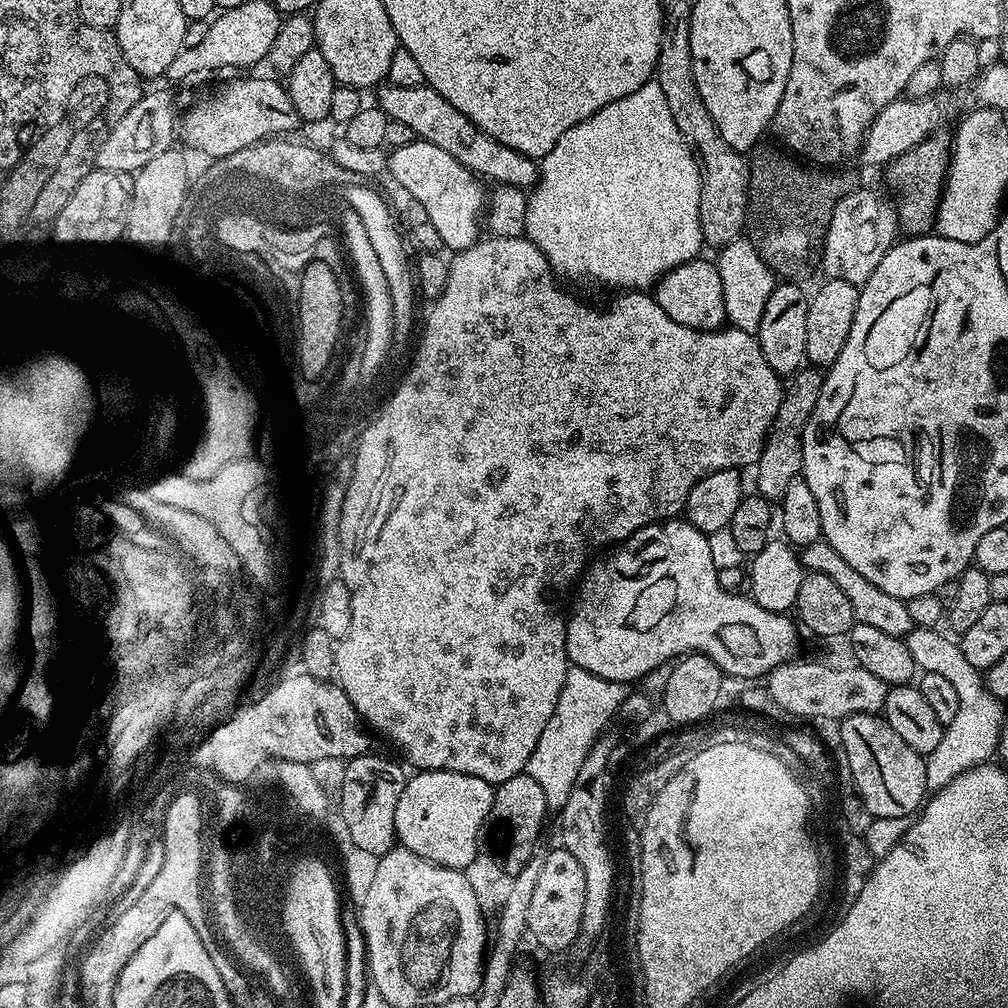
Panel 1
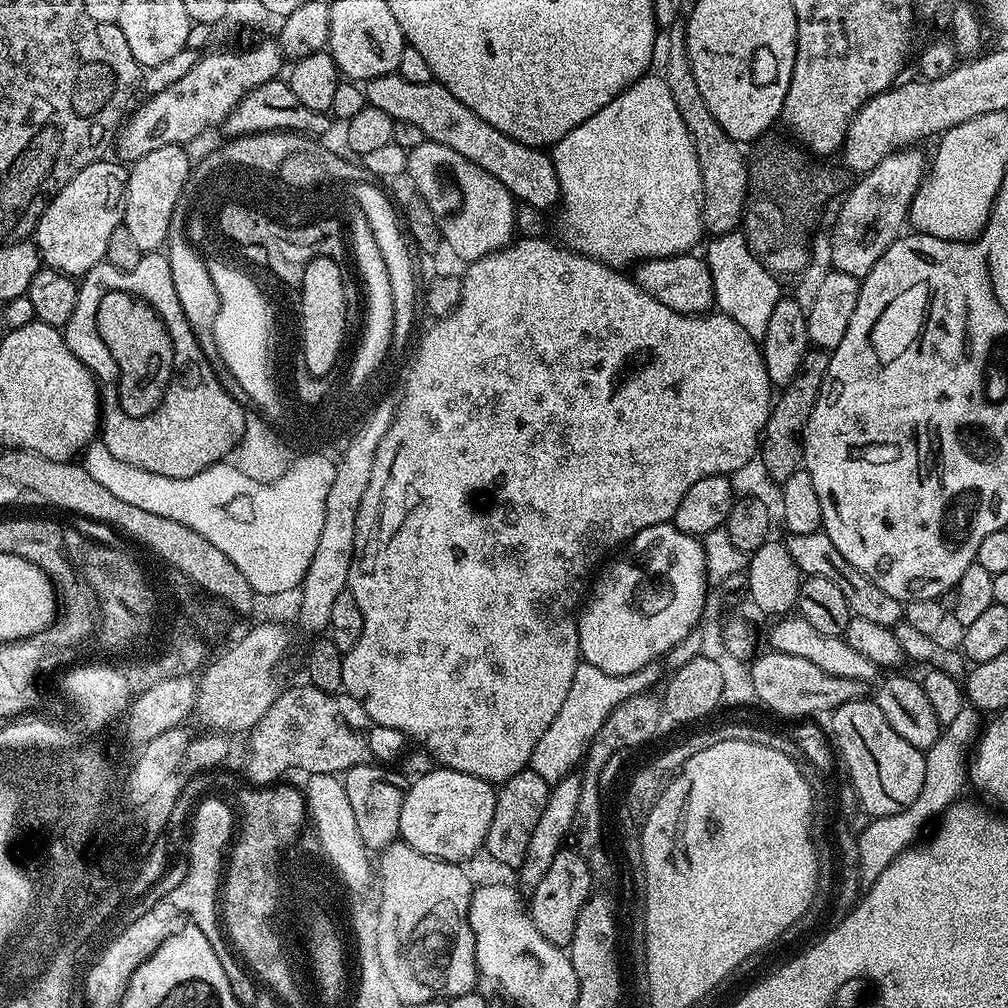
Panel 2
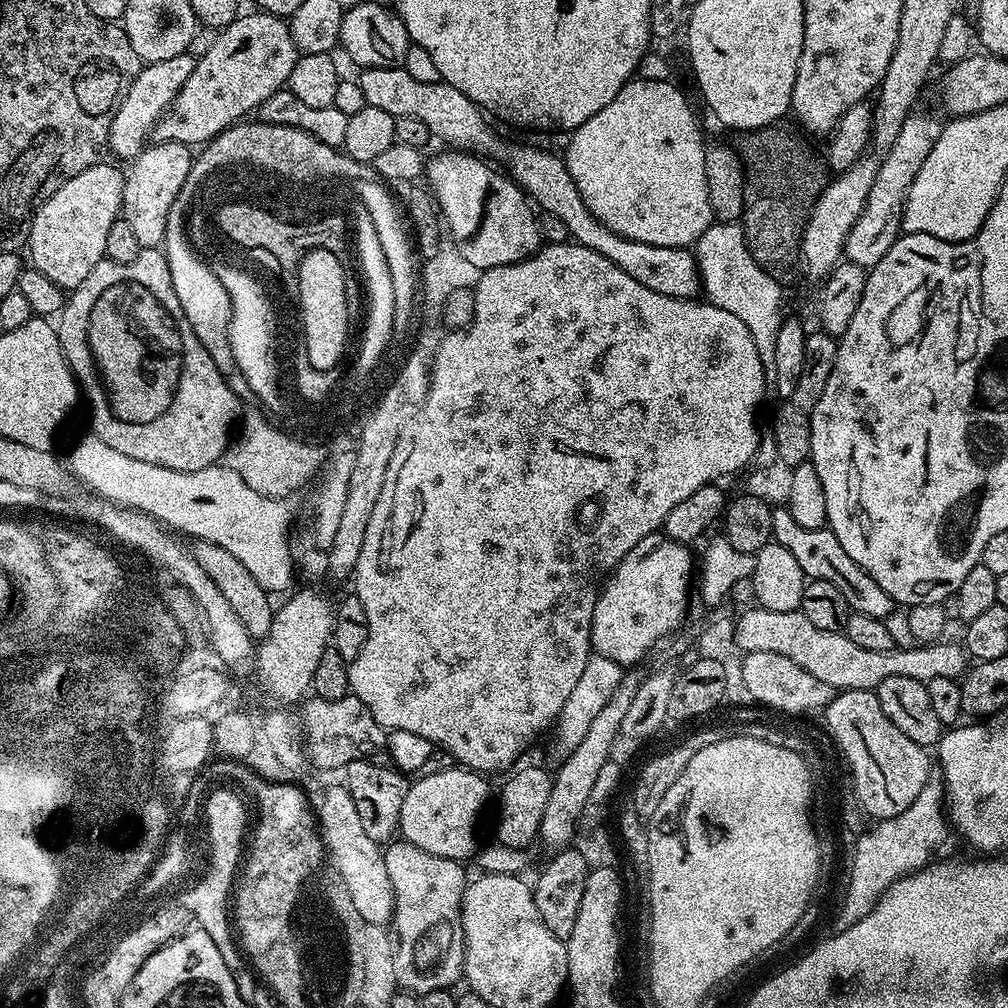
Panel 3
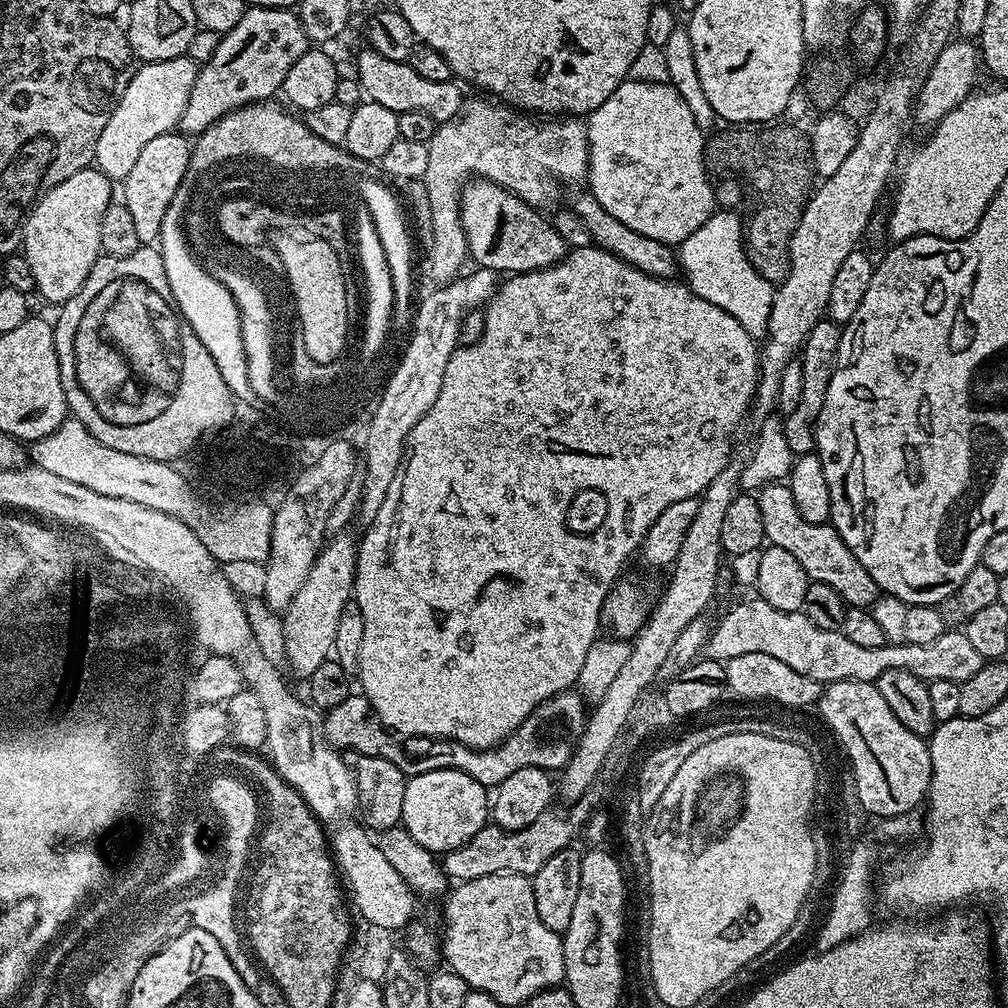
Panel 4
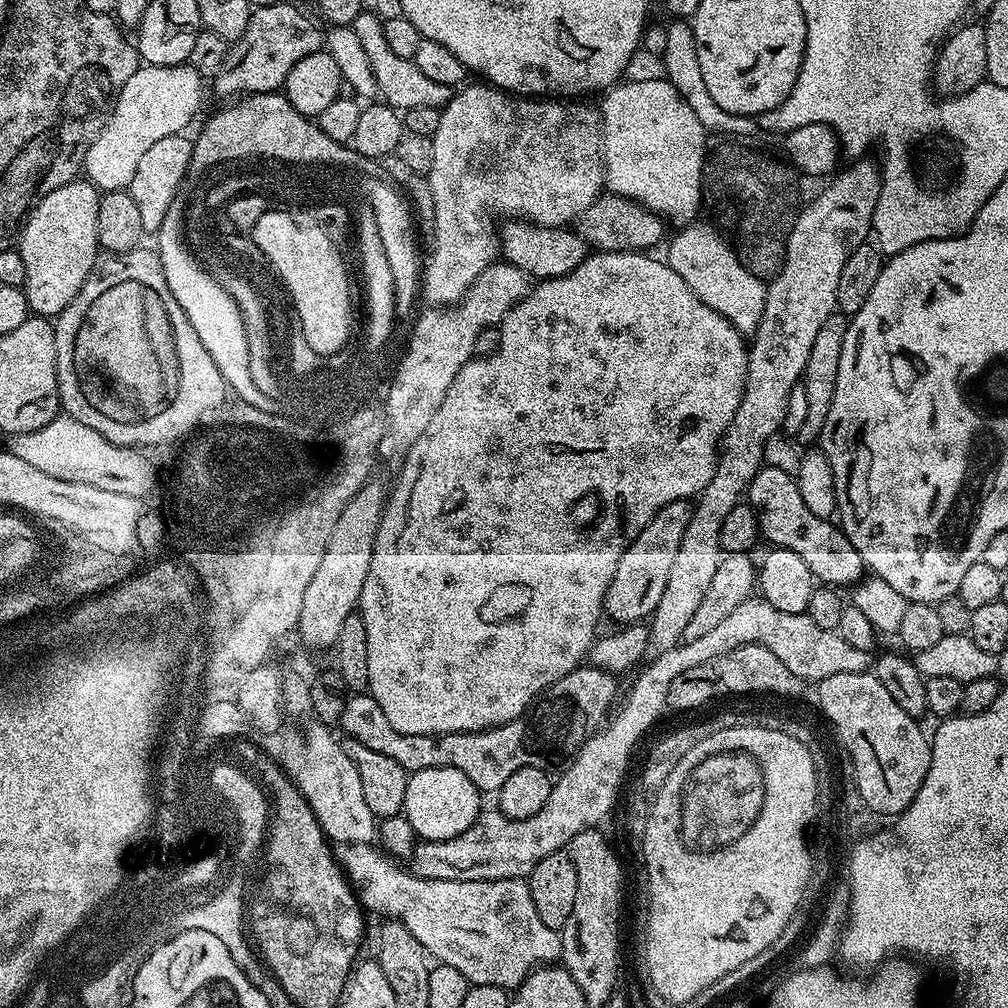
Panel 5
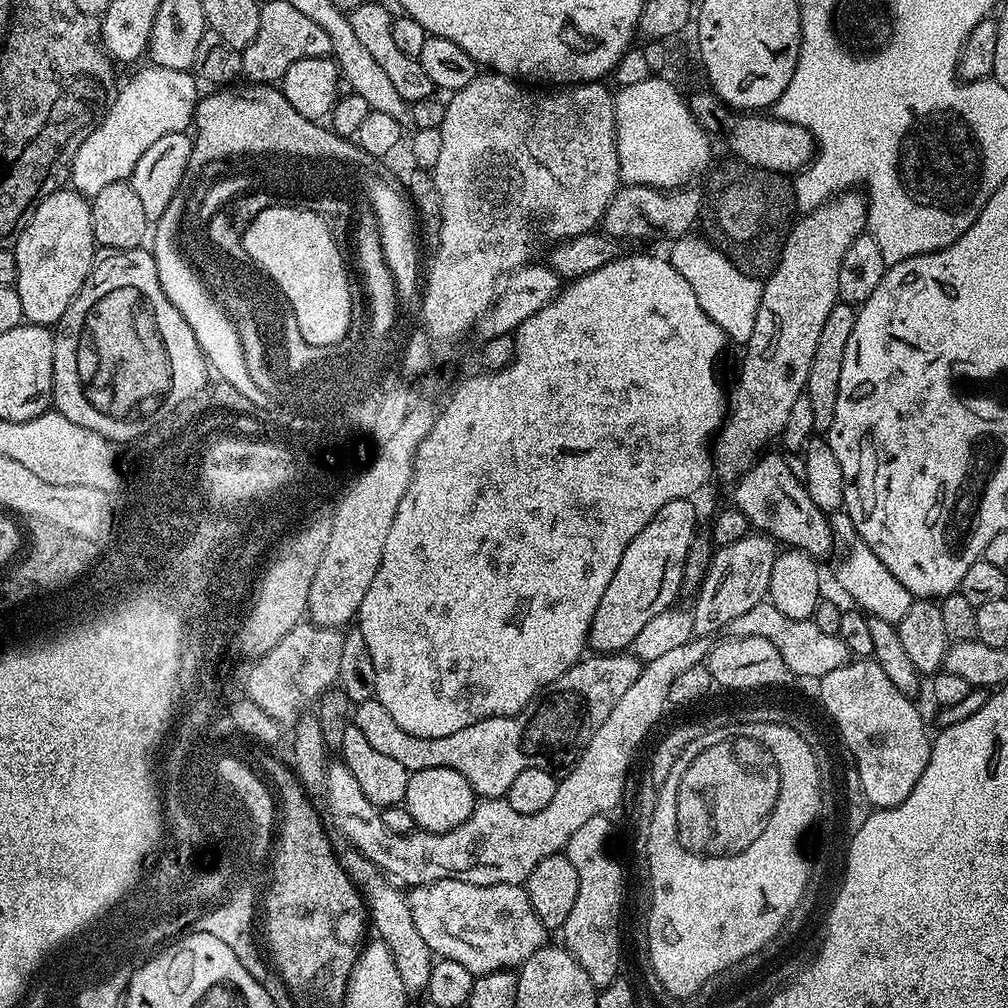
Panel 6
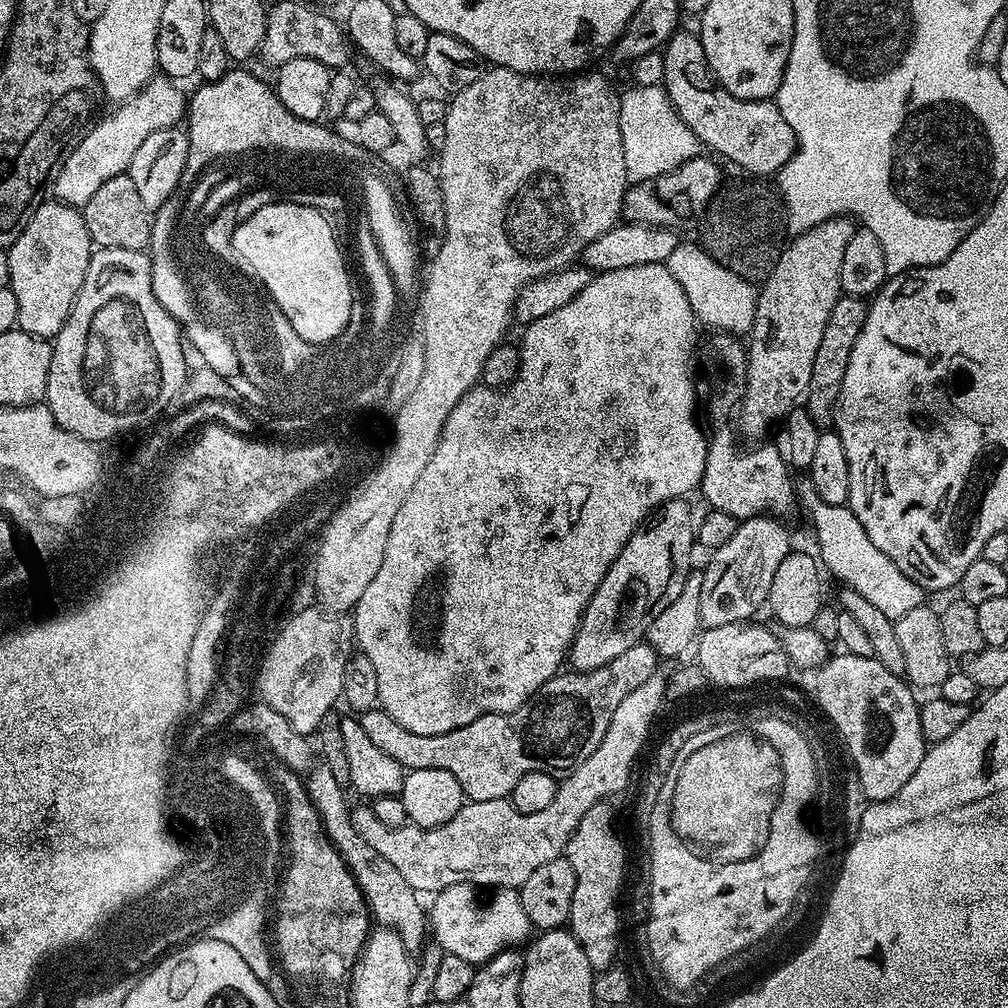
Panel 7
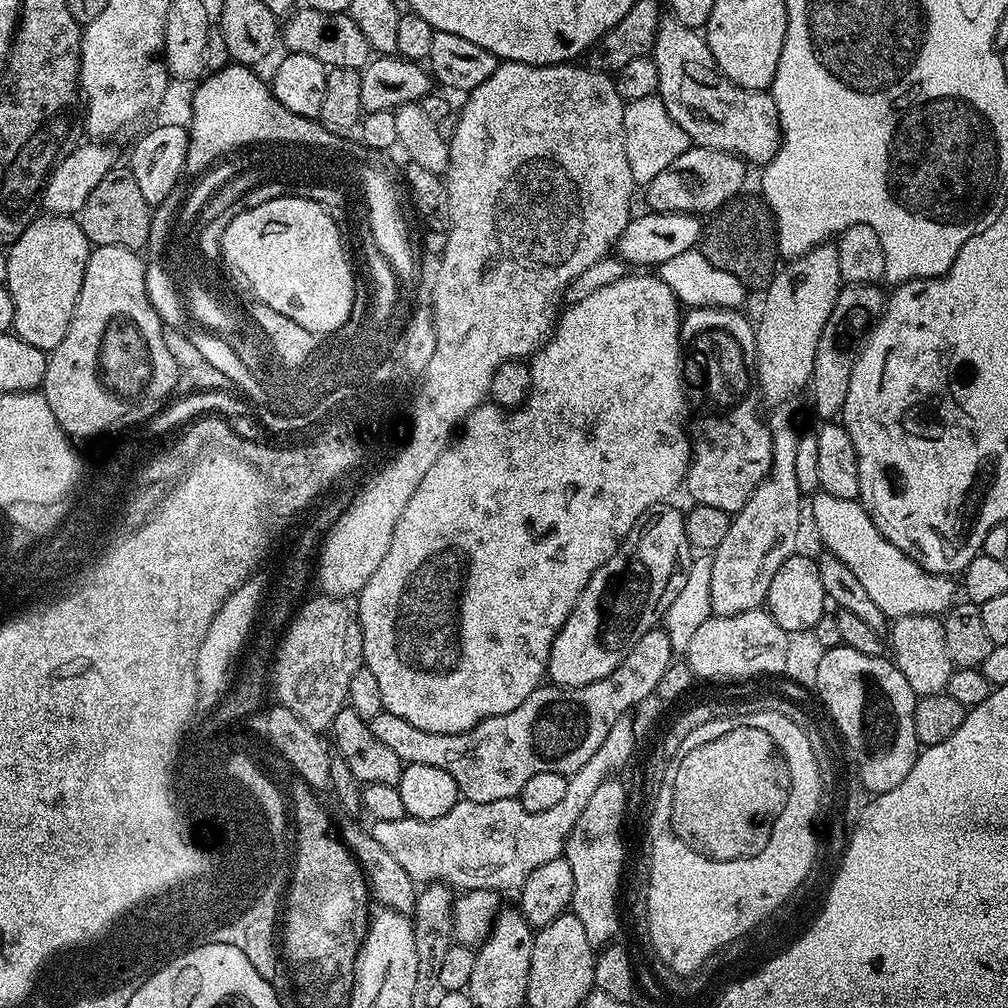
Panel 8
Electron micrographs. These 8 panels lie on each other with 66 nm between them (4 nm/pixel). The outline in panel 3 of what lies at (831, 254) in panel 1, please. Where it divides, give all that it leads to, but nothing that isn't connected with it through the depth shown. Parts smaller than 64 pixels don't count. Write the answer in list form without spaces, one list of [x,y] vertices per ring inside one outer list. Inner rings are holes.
[[[909,112],[906,122],[902,122],[902,130],[898,130],[898,138],[894,146],[882,157],[878,178],[874,178],[874,186],[870,186],[870,194],[866,198],[866,206],[860,217],[850,230],[844,243],[844,256],[847,263],[857,264],[865,270],[872,267],[894,246],[897,236],[901,235],[902,214],[904,213],[904,199],[908,187],[914,182],[918,170],[922,170],[922,162],[926,162],[926,154],[938,142],[942,120],[932,112]]]

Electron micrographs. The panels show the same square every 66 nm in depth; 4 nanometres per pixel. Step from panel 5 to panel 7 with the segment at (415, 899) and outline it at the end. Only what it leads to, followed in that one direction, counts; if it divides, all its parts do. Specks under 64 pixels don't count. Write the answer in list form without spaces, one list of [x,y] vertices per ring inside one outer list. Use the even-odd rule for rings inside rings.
[[[455,884],[435,893],[436,900],[426,912],[426,920],[435,943],[449,956],[466,958],[466,962],[482,965],[500,952],[515,949],[529,939],[531,922],[522,910],[520,894],[514,888],[489,888],[474,884]]]

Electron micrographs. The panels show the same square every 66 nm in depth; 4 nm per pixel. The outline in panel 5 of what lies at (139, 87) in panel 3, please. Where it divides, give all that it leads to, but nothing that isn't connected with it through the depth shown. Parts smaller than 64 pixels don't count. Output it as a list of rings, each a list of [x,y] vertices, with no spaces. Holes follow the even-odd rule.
[[[144,64],[126,81],[116,96],[112,115],[106,126],[94,138],[82,169],[83,175],[96,185],[101,193],[126,190],[134,182],[138,162],[146,150],[161,138],[181,135],[184,127],[196,116],[200,100],[196,97],[196,71],[189,64],[154,66]]]

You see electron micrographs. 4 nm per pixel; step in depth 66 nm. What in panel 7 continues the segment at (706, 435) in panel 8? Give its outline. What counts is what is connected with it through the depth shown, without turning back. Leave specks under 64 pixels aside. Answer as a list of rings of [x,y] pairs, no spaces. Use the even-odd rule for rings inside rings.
[[[735,427],[729,432],[720,432],[720,436],[711,437],[716,440],[716,444],[708,440],[708,457],[698,489],[699,495],[704,495],[704,500],[708,503],[707,507],[717,512],[730,514],[738,522],[761,514],[771,514],[777,518],[787,517],[787,512],[796,504],[796,488],[792,485],[791,478],[788,477],[790,468],[783,451],[777,445],[775,448],[774,445],[768,444],[769,442],[760,442],[755,446],[740,448],[741,441],[738,439]]]

